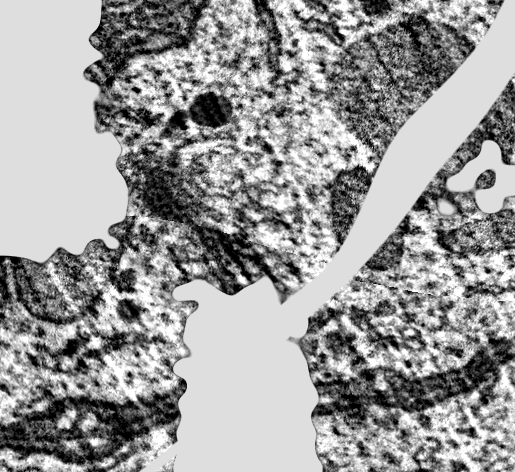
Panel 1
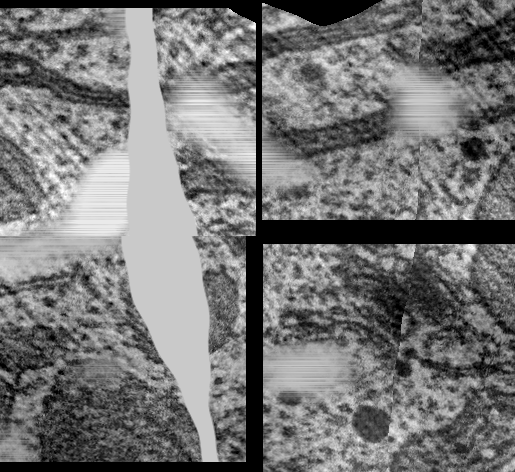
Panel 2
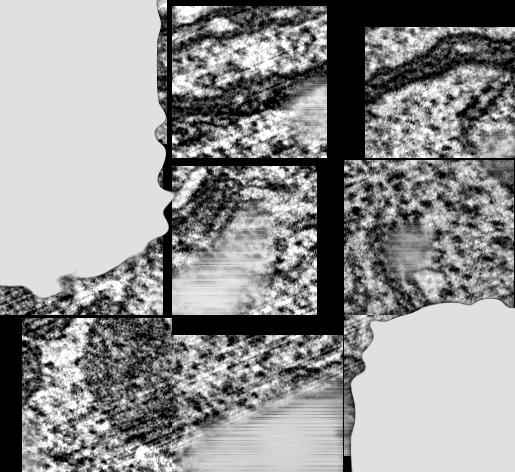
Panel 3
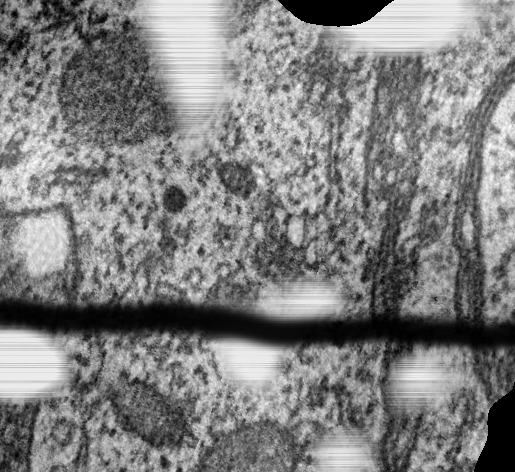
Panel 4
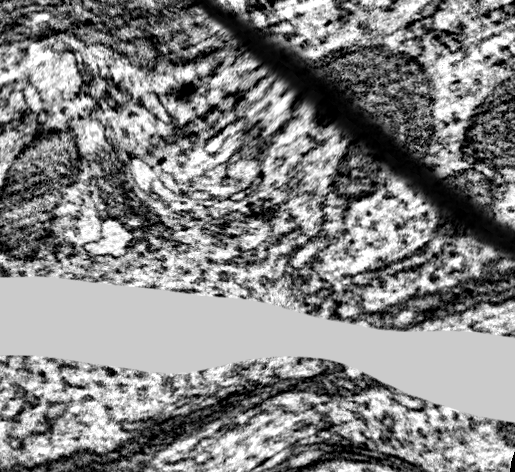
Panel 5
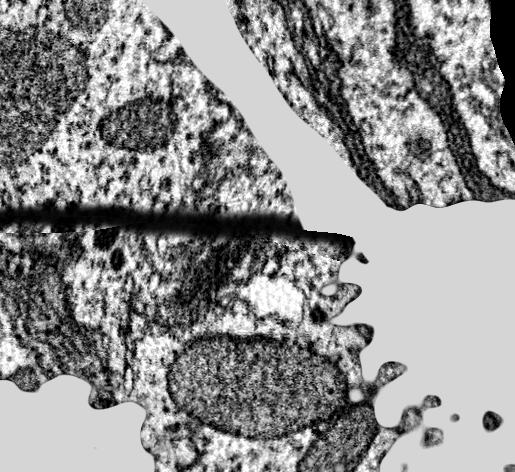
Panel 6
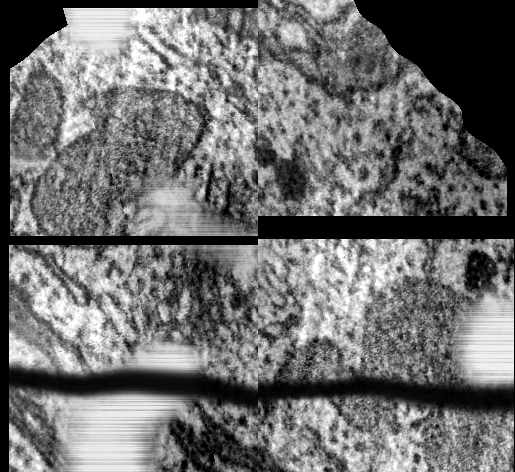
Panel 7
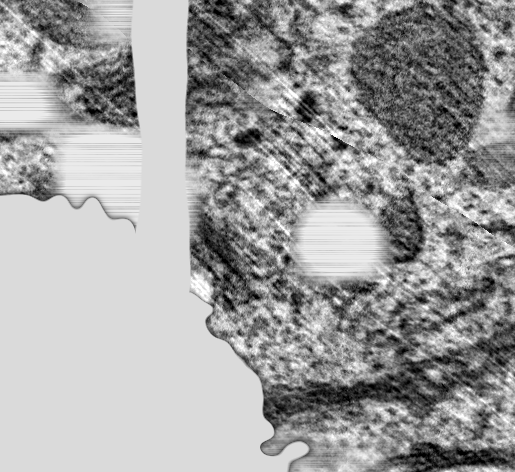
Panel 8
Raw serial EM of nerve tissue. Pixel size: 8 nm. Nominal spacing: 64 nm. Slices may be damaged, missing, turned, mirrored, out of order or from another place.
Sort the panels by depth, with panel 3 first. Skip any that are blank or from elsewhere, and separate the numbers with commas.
3, 4, 5, 8, 6, 2, 1, 7

